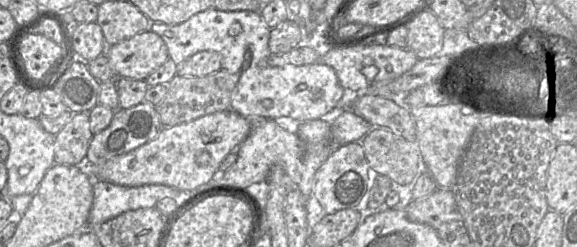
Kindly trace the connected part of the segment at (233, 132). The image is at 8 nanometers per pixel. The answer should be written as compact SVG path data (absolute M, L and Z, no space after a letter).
M228 109L172 127L162 127L158 135L144 145L102 164L86 167L93 181L128 187L157 184L179 190L194 190L212 179L224 158L237 149L250 131L250 121Z

